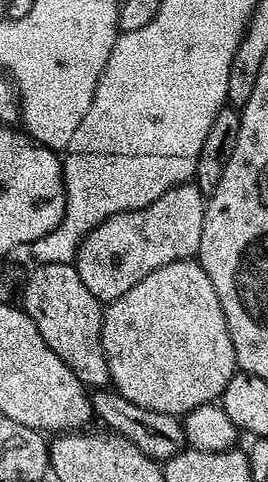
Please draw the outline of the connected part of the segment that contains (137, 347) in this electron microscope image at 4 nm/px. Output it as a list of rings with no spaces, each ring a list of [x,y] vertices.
[[[197,259],[167,263],[167,267],[159,267],[159,271],[151,271],[147,279],[139,279],[127,295],[108,302],[101,318],[101,346],[109,364],[112,388],[121,393],[123,399],[139,403],[139,407],[163,411],[172,417],[214,404],[227,383],[231,383],[233,374],[238,372],[235,347],[227,331],[219,295],[215,295],[215,283],[211,283]]]

